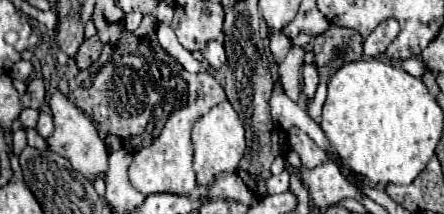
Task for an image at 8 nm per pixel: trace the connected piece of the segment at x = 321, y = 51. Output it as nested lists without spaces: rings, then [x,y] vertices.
[[[331,24],[327,32],[315,36],[315,66],[329,66],[333,70],[347,62],[355,62],[363,56],[363,36],[351,28],[341,28]]]

